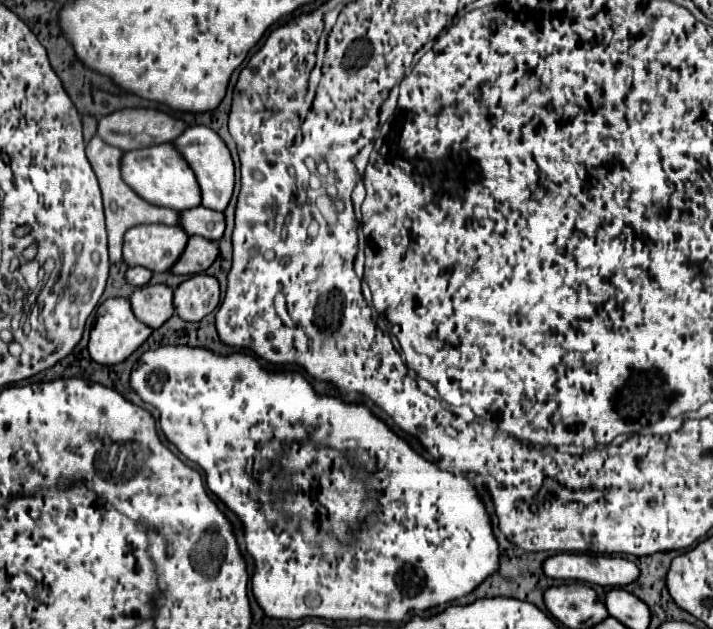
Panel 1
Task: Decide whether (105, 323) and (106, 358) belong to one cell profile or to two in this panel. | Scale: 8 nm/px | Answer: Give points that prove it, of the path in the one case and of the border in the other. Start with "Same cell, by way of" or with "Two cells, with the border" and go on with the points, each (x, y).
Same cell, by way of (110, 342)

